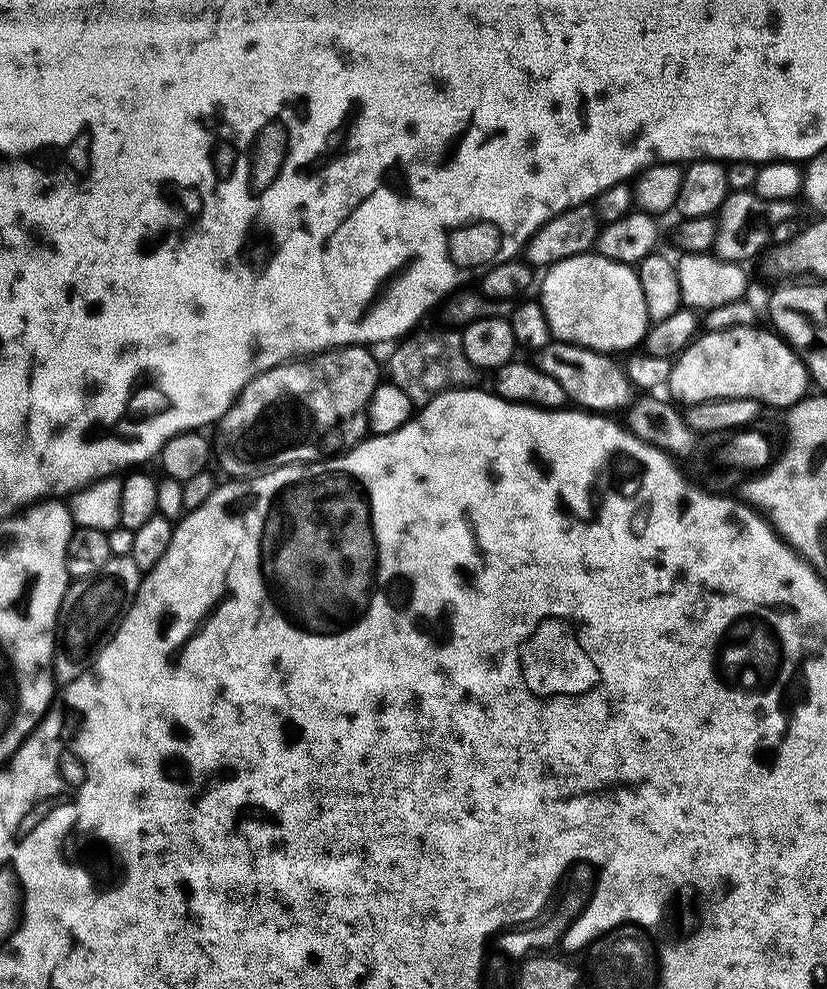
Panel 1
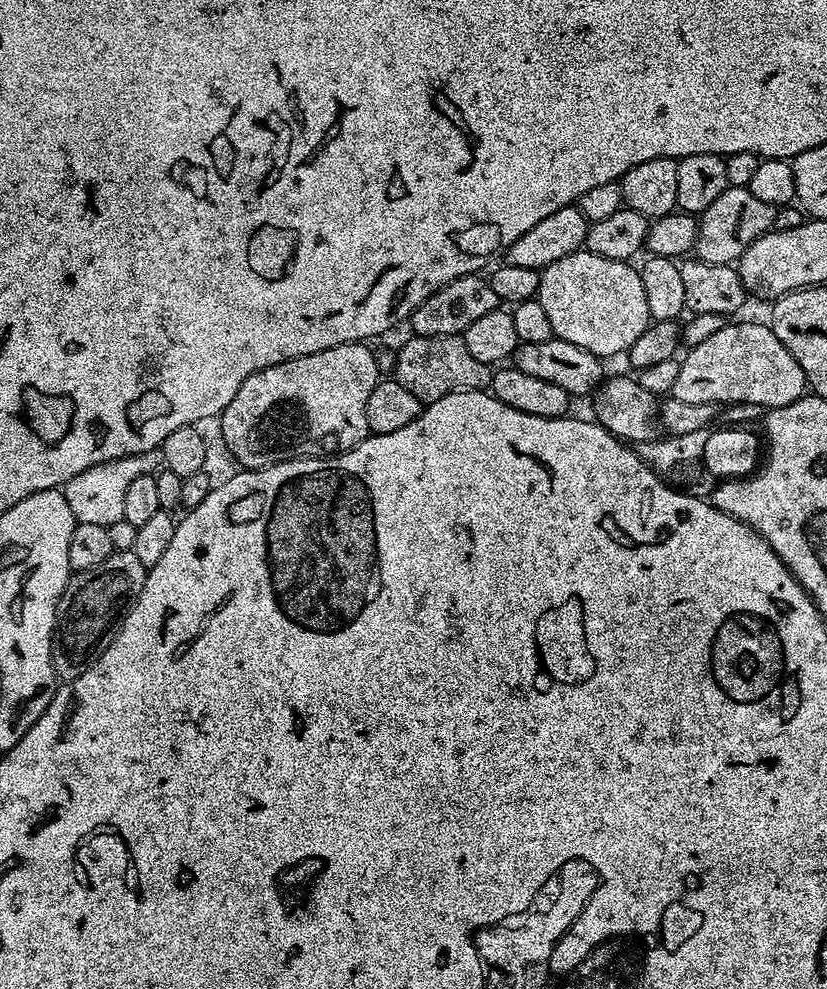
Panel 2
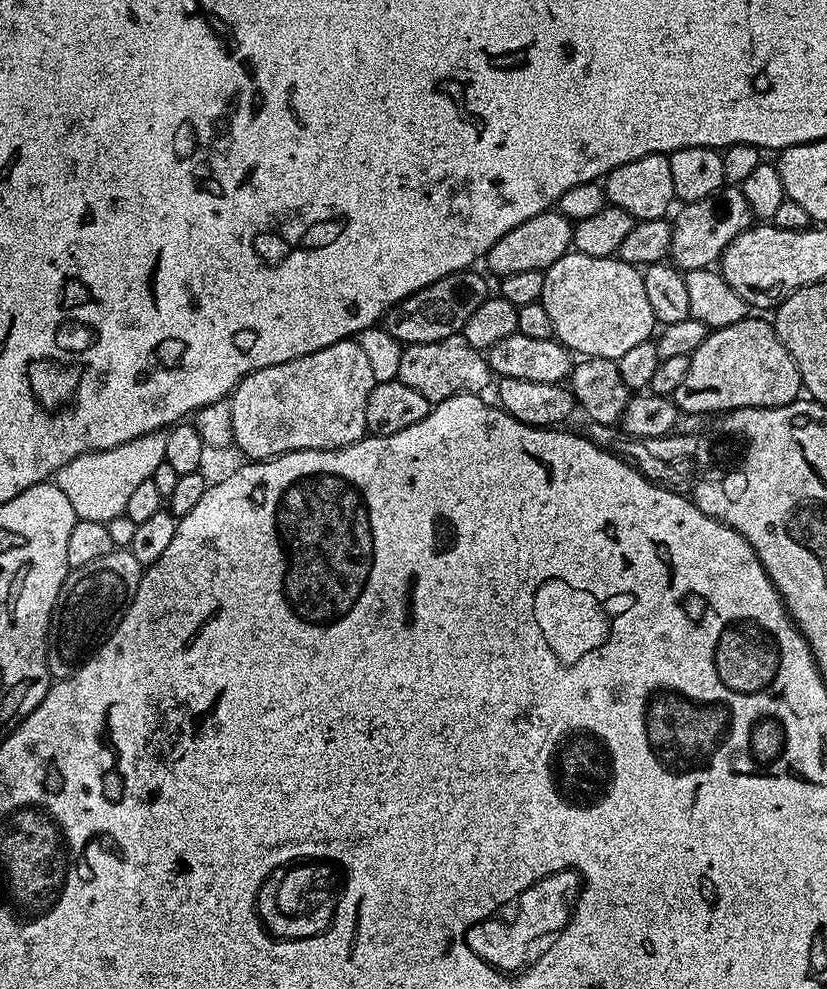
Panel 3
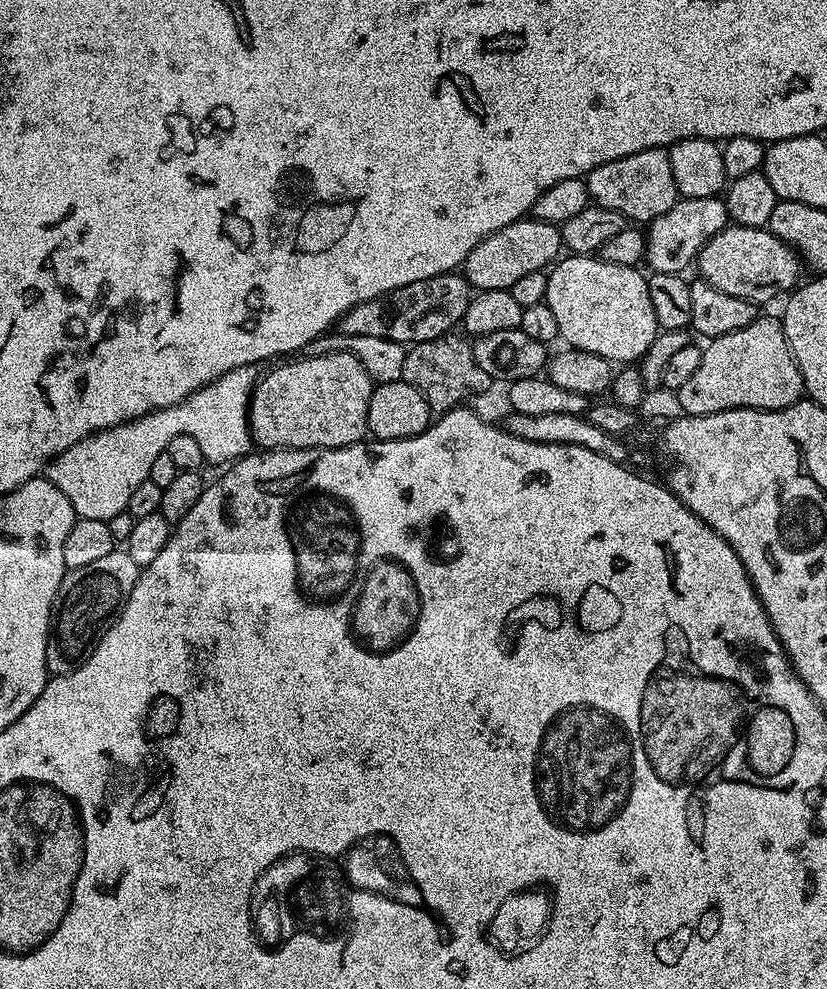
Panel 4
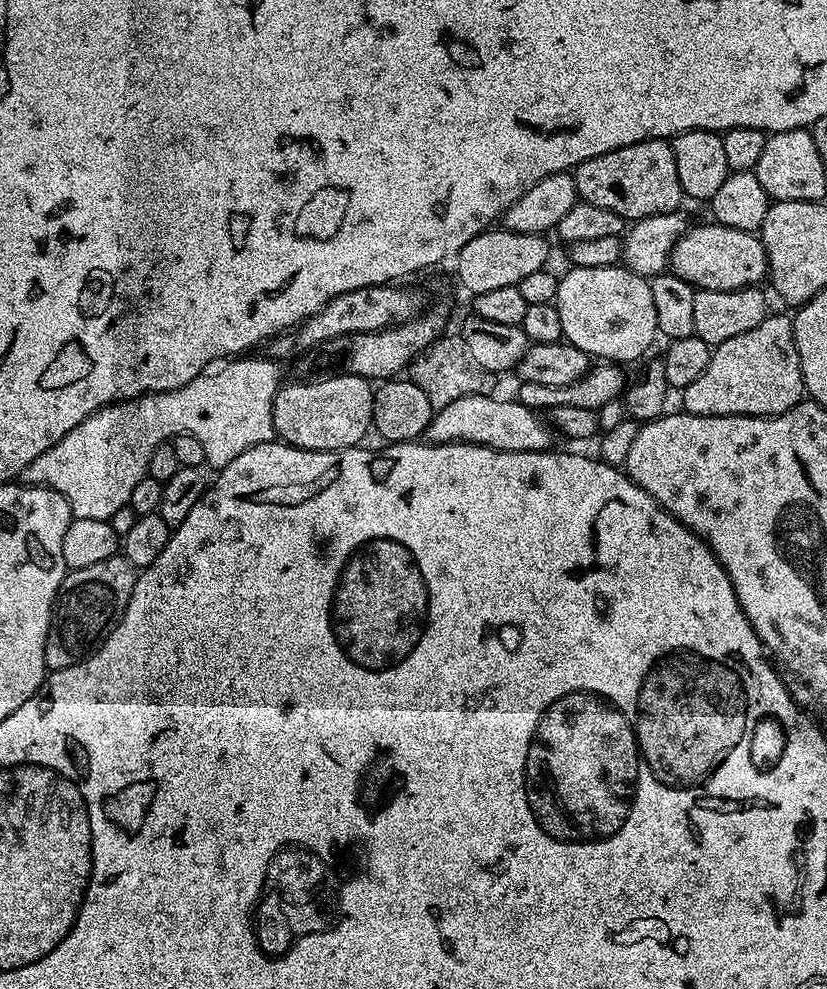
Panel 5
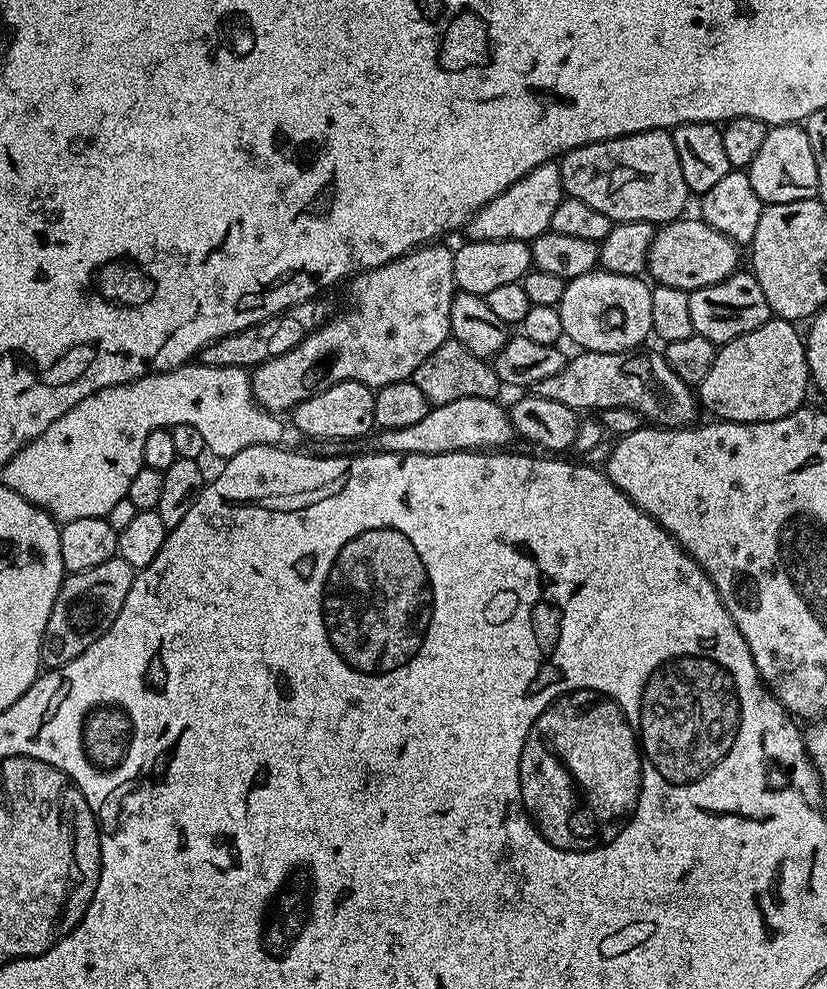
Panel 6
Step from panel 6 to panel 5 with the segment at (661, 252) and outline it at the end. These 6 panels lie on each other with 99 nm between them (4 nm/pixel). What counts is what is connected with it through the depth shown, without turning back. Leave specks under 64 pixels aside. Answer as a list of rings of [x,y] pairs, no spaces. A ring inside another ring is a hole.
[[[707,222],[700,224],[697,228],[689,227],[678,242],[672,247],[672,258],[670,261],[671,275],[682,278],[693,288],[706,292],[729,292],[739,288],[750,288],[759,285],[768,275],[768,259],[763,242],[755,232],[746,230],[734,230],[725,224]]]

